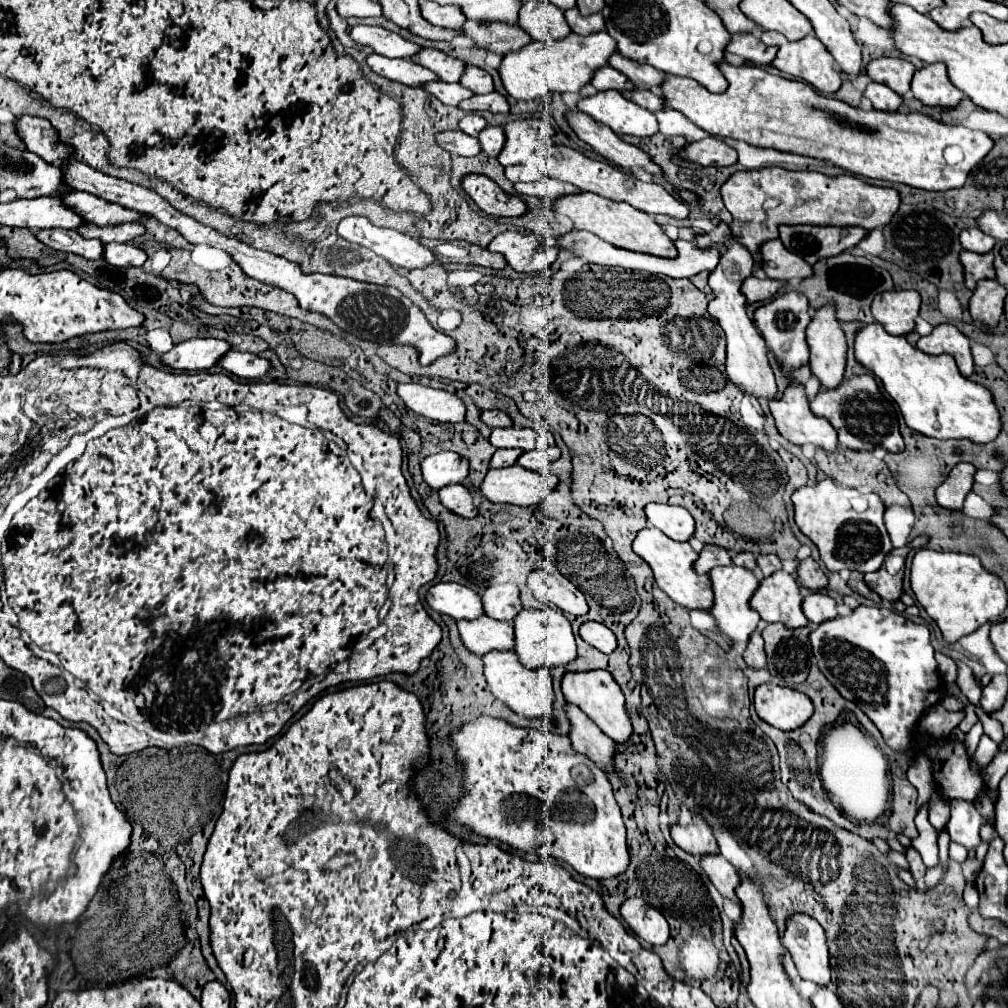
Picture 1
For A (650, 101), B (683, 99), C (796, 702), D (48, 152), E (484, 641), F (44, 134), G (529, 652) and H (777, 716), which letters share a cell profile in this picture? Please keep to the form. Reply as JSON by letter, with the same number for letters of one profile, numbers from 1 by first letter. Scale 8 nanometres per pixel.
{"A":1,"B":2,"C":3,"D":4,"E":5,"F":4,"G":6,"H":3}

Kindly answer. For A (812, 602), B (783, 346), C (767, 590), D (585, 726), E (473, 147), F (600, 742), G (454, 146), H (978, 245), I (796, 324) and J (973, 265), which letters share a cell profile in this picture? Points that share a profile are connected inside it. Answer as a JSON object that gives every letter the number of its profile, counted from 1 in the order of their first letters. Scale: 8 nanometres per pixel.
{"A":1,"B":2,"C":3,"D":4,"E":5,"F":4,"G":5,"H":6,"I":2,"J":7}

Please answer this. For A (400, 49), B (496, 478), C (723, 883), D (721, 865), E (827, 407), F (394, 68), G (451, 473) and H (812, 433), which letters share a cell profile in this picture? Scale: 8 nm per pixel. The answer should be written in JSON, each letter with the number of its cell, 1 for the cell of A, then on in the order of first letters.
{"A":1,"B":2,"C":3,"D":3,"E":4,"F":5,"G":6,"H":7}

